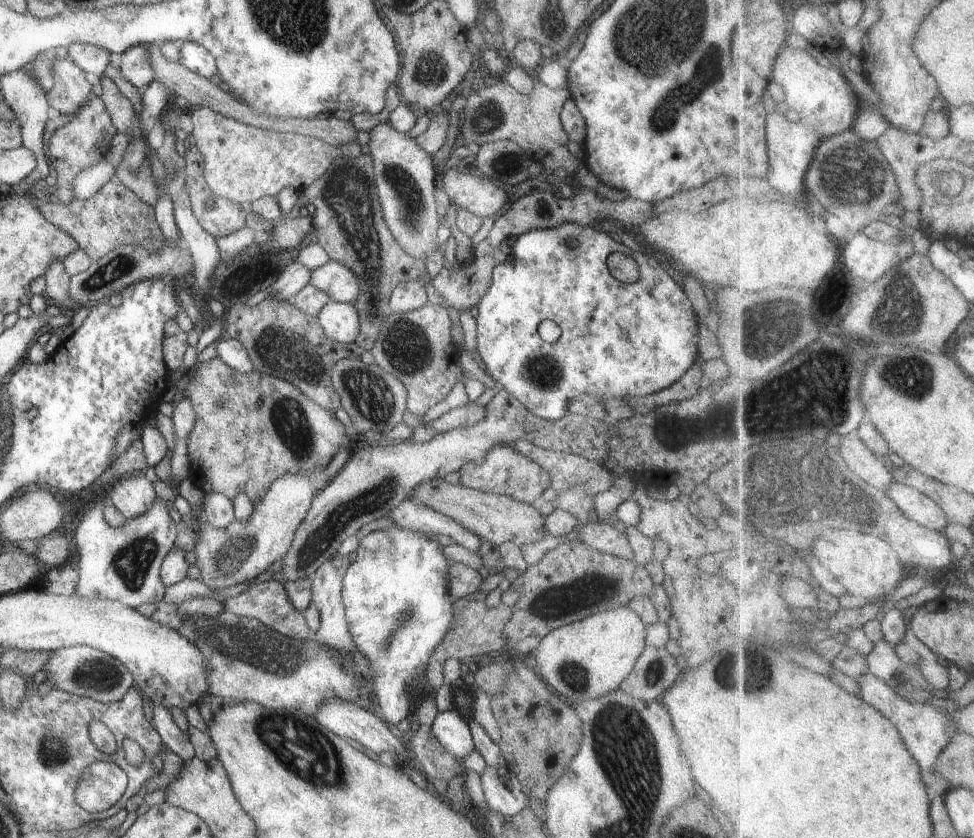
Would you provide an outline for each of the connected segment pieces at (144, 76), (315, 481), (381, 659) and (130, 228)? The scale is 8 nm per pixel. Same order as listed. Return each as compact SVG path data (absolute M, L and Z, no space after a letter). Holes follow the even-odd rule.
M144 45L131 47L122 53L121 76L138 89L145 89L155 80L151 55Z
M320 470L284 474L268 488L261 502L253 504L252 515L246 521L235 519L228 524L226 530L228 540L222 546L216 546L218 544L216 536L220 534L220 530L208 526L209 523L202 519L198 521L194 552L197 559L195 566L201 574L199 580L212 590L256 580L259 574L268 570L273 562L280 561L290 549L296 528L299 528L306 519L312 500L329 482L325 472ZM208 528L210 528L210 540L208 540Z
M397 526L372 532L359 540L356 560L349 565L343 579L343 604L353 644L371 665L376 700L390 725L397 726L411 716L408 699L411 686L418 679L425 679L428 660L453 622L454 599L449 597L447 588L451 562L442 553L444 547L430 537Z
M115 179L106 182L94 196L91 198L88 198L87 200L77 200L75 199L70 204L61 204L61 203L47 203L40 201L37 197L34 195L31 196L31 200L35 201L35 206L40 210L41 216L53 226L56 226L57 228L60 228L61 230L64 230L73 240L76 240L76 243L79 245L79 250L82 253L85 253L92 262L99 260L100 258L103 258L105 255L108 255L114 248L121 247L121 246L138 246L140 249L149 249L150 251L159 251L159 250L152 250L151 247L159 247L160 249L165 244L165 239L163 236L163 233L161 232L161 229L159 228L159 225L157 224L157 221L154 217L154 208L152 206L149 206L148 204L145 204L142 200L139 200L138 197L136 197L128 188L125 188L120 181L117 181Z

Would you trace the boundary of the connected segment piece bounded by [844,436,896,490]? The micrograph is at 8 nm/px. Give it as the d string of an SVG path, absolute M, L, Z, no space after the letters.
M858 436L844 438L844 456L852 464L852 468L856 468L856 472L860 472L860 476L864 476L864 480L868 480L876 488L890 490L890 484L896 482L892 470Z

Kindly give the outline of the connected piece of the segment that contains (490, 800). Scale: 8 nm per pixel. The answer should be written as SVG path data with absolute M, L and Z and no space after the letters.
M506 766L487 768L479 776L486 810L495 811L504 817L520 814L529 807L529 799L521 790L520 782Z

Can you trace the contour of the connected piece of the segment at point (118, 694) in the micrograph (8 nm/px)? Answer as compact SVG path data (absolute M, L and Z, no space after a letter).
M75 645L56 650L51 653L44 669L47 671L47 680L54 684L54 689L61 689L69 694L100 703L121 700L134 686L132 674L124 667L124 664L87 645Z

